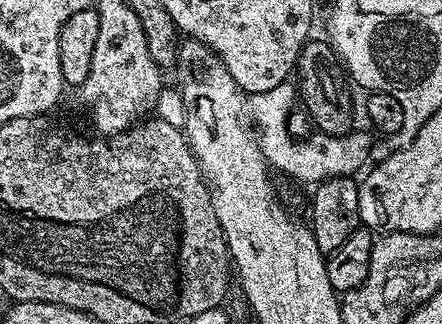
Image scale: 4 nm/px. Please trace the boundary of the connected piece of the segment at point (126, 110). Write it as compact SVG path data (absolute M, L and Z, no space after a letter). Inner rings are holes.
M132 21L130 25L100 25L100 37L96 37L96 49L92 51L92 69L88 69L88 77L76 89L76 95L80 102L86 106L90 119L99 136L113 137L124 131L130 130L139 121L145 120L151 114L150 111L158 103L162 95L163 68L152 57L148 49L148 37L144 37L144 25L140 21ZM118 27L124 27L124 41L130 43L118 43Z

